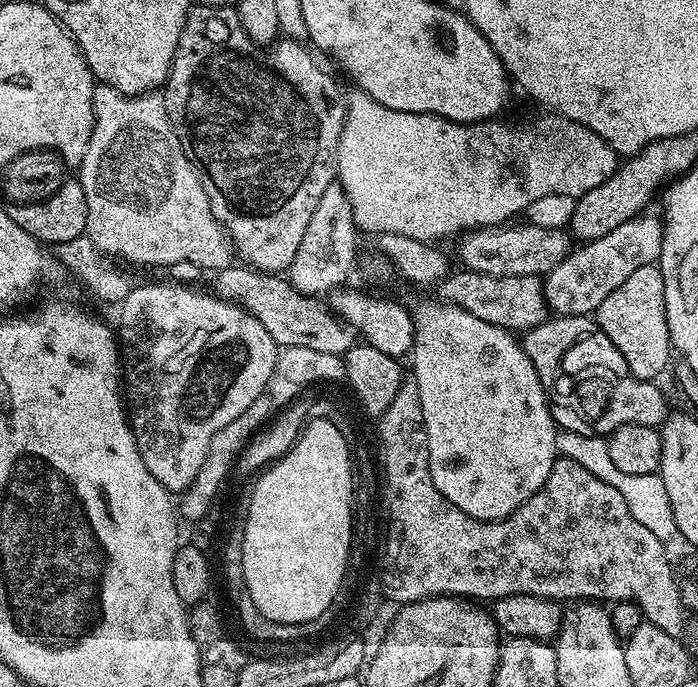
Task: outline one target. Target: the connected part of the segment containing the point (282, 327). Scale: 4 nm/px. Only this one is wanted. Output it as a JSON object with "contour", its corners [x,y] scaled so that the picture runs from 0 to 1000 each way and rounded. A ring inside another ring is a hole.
{"contour":[[[338,381],[331,390],[314,392],[305,402],[309,403],[304,408],[302,424],[317,437],[338,443],[342,448],[354,451],[364,463],[370,463],[370,469],[381,475],[387,492],[393,492],[398,504],[443,505],[444,509],[486,520],[491,520],[493,514],[503,509],[507,499],[506,479],[476,459],[463,441],[458,444],[457,435],[431,429],[405,400],[374,396]]]}

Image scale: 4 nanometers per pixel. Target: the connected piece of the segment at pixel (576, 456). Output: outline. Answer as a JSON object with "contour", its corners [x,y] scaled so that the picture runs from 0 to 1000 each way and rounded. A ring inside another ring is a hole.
{"contour":[[[798,627],[797,656],[804,665],[831,671],[834,678],[840,678],[840,684],[845,684],[845,690],[851,690],[857,696],[862,696],[862,702],[880,707],[880,713],[885,713],[885,719],[891,719],[891,725],[897,725],[897,737],[903,737],[903,748],[908,748],[908,754],[914,754],[914,760],[920,760],[920,766],[926,766],[926,771],[943,777],[946,786],[961,787],[961,780],[970,779],[966,742],[960,737],[960,719],[954,719],[954,707],[946,691],[891,690],[891,684],[885,684],[885,678],[880,678],[880,672],[874,672],[870,645],[858,640],[858,638],[861,639],[858,633],[854,635],[835,635],[831,629]]]}

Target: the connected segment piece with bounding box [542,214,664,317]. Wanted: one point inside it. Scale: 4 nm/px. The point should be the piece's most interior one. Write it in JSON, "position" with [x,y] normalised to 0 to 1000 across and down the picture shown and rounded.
{"position":[828,415]}

